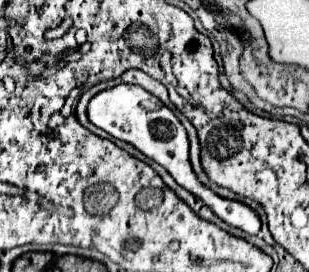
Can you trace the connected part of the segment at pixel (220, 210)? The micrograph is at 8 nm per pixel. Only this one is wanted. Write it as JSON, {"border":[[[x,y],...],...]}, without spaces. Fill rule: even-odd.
{"border":[[[121,84],[121,86],[103,90],[97,96],[93,96],[91,102],[89,102],[87,114],[89,114],[89,120],[95,126],[99,126],[101,130],[105,130],[107,134],[111,134],[117,140],[129,142],[139,152],[143,152],[145,156],[149,156],[151,160],[161,164],[185,190],[189,190],[191,194],[201,198],[227,224],[231,224],[235,228],[241,228],[247,234],[257,234],[261,230],[261,220],[259,220],[259,216],[253,208],[245,206],[239,200],[221,198],[213,190],[209,190],[205,184],[199,182],[199,178],[195,176],[195,172],[191,168],[191,162],[189,162],[187,130],[183,128],[179,118],[159,98],[155,98],[147,90],[143,90],[141,86]]]}

